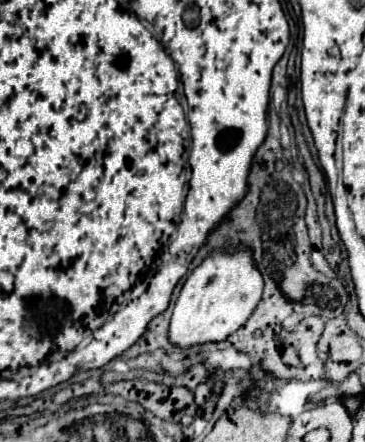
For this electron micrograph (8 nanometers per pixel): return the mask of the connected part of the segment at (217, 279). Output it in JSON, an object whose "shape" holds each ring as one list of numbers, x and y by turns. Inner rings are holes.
{"shape":[[241,247,229,251,209,253,199,267,193,269,185,281,179,299,173,309,169,341,179,347,191,347,207,341,223,341,227,335,237,331,253,313,263,293,263,277,253,263,253,251]]}

